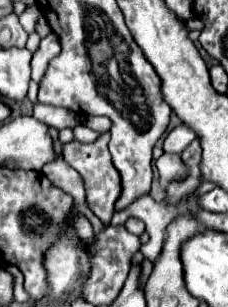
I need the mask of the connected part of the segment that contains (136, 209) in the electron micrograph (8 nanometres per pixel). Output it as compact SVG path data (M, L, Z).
M145 194L143 198L133 202L129 210L115 212L111 218L111 224L113 226L123 224L129 216L137 216L139 220L143 220L147 226L147 234L149 234L149 242L145 244L145 258L153 262L159 256L159 250L163 248L163 232L167 224L175 218L175 214L177 214L177 208L155 202L149 194Z

